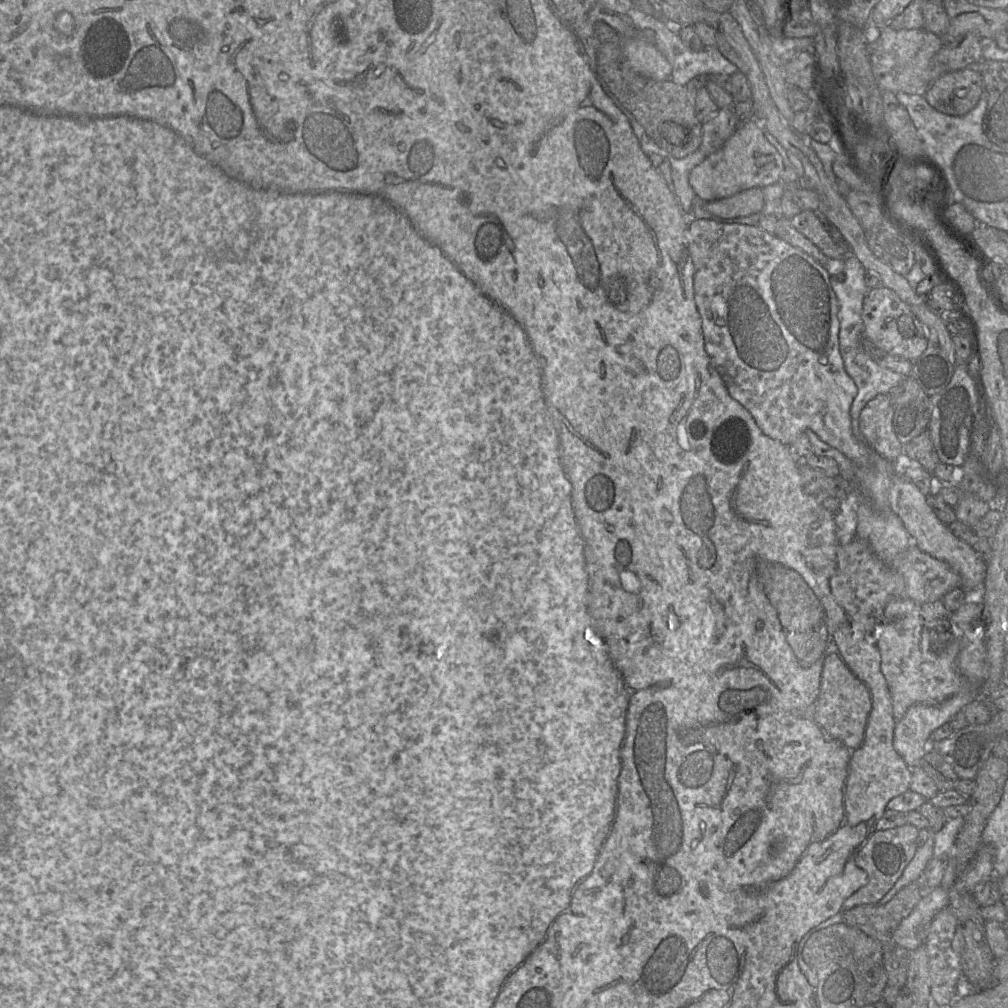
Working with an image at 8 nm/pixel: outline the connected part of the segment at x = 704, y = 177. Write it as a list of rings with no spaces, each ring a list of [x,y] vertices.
[[[750,120],[738,127],[720,149],[695,166],[689,174],[689,184],[696,197],[703,201],[718,200],[749,188],[779,182],[784,164],[780,154],[766,139],[765,131],[761,122]]]

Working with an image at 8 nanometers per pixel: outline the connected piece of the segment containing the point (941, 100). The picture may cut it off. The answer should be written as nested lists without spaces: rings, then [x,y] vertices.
[[[977,65],[953,70],[936,79],[924,94],[929,104],[947,115],[970,112],[984,92],[984,80]]]

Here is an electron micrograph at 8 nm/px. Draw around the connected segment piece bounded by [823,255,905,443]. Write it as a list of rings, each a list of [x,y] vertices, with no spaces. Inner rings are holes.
[[[850,255],[844,261],[829,259],[823,266],[830,274],[832,289],[839,304],[839,350],[844,362],[844,368],[857,387],[857,395],[850,408],[851,428],[854,437],[861,443],[866,440],[859,431],[859,416],[865,405],[879,394],[887,394],[889,390],[900,384],[905,376],[890,369],[881,367],[864,351],[864,327],[862,319],[863,302],[869,289],[865,283],[865,268],[855,255]]]

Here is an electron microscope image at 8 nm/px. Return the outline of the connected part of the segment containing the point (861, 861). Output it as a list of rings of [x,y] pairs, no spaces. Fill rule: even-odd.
[[[910,823],[903,826],[875,831],[864,846],[855,856],[856,865],[864,870],[868,875],[867,883],[849,896],[843,903],[842,910],[866,904],[876,904],[884,897],[901,877],[909,862],[913,859],[917,845],[919,833],[917,827]]]

